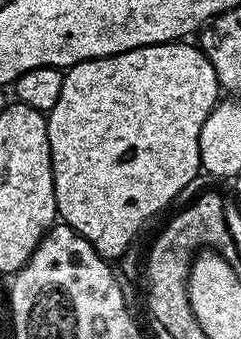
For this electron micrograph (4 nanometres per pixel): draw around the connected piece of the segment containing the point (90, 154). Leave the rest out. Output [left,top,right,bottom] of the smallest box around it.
[46,42,221,262]

